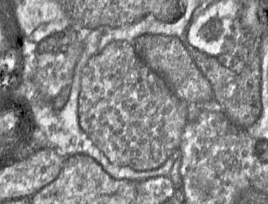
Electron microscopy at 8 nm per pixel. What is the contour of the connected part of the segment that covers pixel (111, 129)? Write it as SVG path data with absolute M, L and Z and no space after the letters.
M130 42L109 43L83 68L79 124L113 164L136 171L162 166L179 150L187 114L188 104L139 58Z

